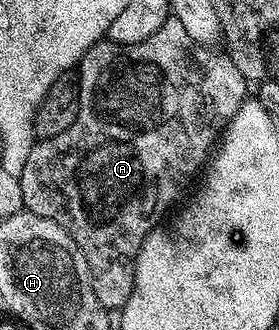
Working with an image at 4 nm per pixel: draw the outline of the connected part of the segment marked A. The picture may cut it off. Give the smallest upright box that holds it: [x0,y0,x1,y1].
[19,16,250,312]

